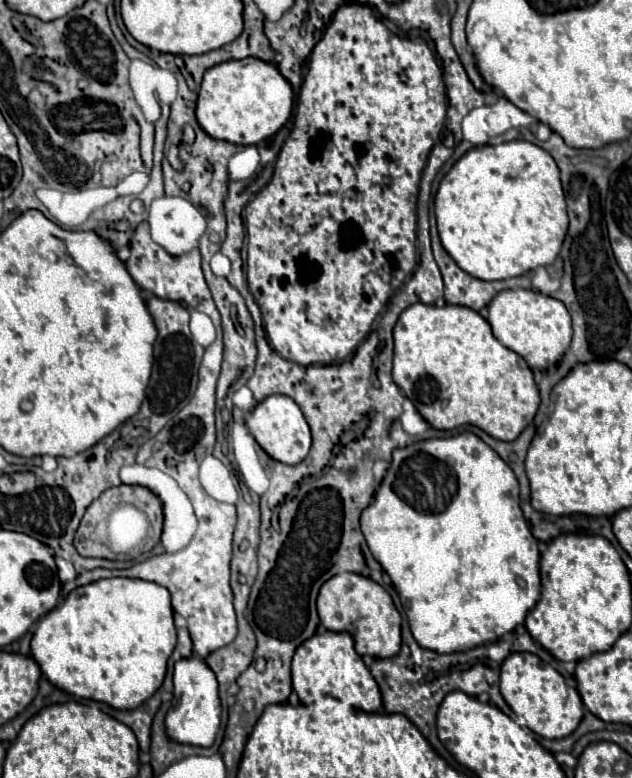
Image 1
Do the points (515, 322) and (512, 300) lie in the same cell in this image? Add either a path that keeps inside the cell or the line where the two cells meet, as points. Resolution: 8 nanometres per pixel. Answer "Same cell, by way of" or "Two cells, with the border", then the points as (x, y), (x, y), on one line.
Same cell, by way of (523, 320)

